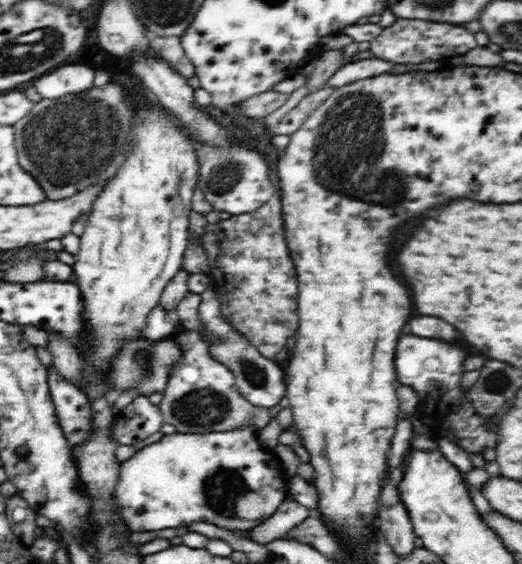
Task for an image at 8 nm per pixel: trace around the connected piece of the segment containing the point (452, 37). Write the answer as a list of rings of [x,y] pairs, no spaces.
[[[397,19],[389,28],[384,28],[377,38],[370,40],[369,46],[370,56],[373,58],[380,58],[391,64],[423,64],[465,54],[479,45],[475,41],[475,33],[471,34],[461,25],[418,19]]]

